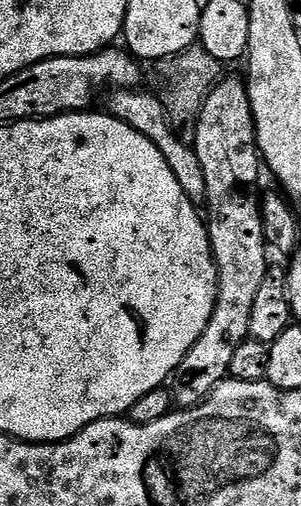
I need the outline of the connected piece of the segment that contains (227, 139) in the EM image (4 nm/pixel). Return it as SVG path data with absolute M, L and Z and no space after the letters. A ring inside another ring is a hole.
M235 76L220 79L210 94L205 98L205 106L195 124L193 133L193 147L197 154L197 162L201 162L201 171L205 173L205 223L211 253L217 266L219 275L219 289L217 302L213 314L209 318L209 326L193 342L189 354L185 354L183 361L176 366L173 379L169 384L172 401L179 408L192 408L199 404L221 381L228 379L229 362L233 362L233 353L237 346L245 342L251 334L249 330L249 317L253 315L253 301L261 290L261 282L265 279L269 267L267 252L269 245L265 238L263 219L261 218L261 187L259 188L259 168L261 172L261 157L259 145L255 142L255 115L249 102L246 83Z

